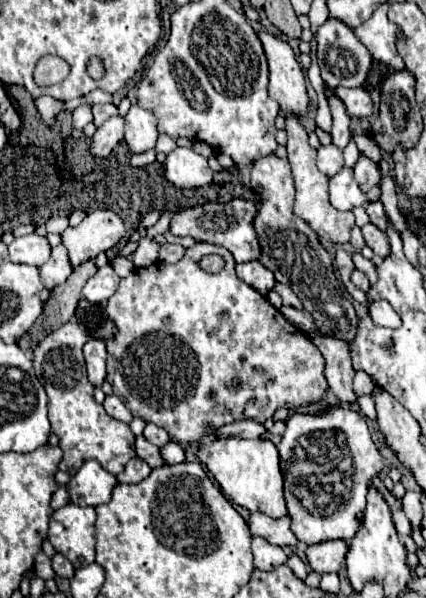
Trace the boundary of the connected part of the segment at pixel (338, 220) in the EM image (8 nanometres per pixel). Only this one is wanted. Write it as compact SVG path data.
M287 114L287 152L289 152L289 164L293 168L293 178L295 178L295 214L301 216L315 232L319 238L325 238L333 244L345 244L349 242L349 230L355 224L353 212L339 212L331 206L329 196L327 196L327 176L319 172L317 168L317 150L309 146L309 136L305 128L301 126L299 118L293 114Z

